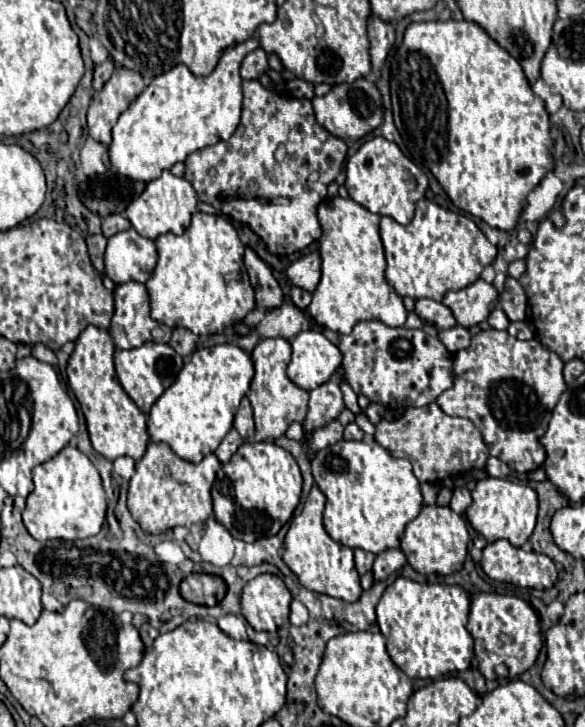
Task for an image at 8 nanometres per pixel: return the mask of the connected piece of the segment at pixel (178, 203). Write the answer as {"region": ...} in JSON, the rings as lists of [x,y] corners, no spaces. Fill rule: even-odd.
{"region":[[[163,171],[159,179],[147,183],[145,191],[127,207],[127,217],[139,235],[155,239],[163,233],[181,235],[189,223],[191,215],[197,211],[197,193],[185,177],[175,177],[171,171]]]}

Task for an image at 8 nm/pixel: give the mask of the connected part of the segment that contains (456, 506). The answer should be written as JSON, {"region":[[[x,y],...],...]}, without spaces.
{"region":[[[461,487],[461,489],[455,489],[455,491],[453,491],[453,499],[451,499],[449,507],[451,507],[455,513],[463,515],[471,503],[473,503],[473,497],[471,497],[469,489],[467,489],[467,487]]]}

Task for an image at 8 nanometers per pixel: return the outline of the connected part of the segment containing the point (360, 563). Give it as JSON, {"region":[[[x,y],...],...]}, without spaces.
{"region":[[[355,549],[355,567],[357,567],[357,571],[361,575],[365,575],[367,571],[371,571],[373,561],[375,561],[375,555],[373,553],[363,551],[363,549]]]}

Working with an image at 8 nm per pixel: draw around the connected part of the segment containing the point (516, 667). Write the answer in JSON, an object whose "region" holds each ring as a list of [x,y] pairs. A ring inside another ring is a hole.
{"region":[[[479,593],[471,597],[471,611],[467,631],[475,639],[475,657],[479,671],[485,679],[497,679],[497,667],[505,667],[505,677],[513,679],[531,669],[543,647],[543,635],[539,627],[537,611],[519,597],[499,593]]]}

